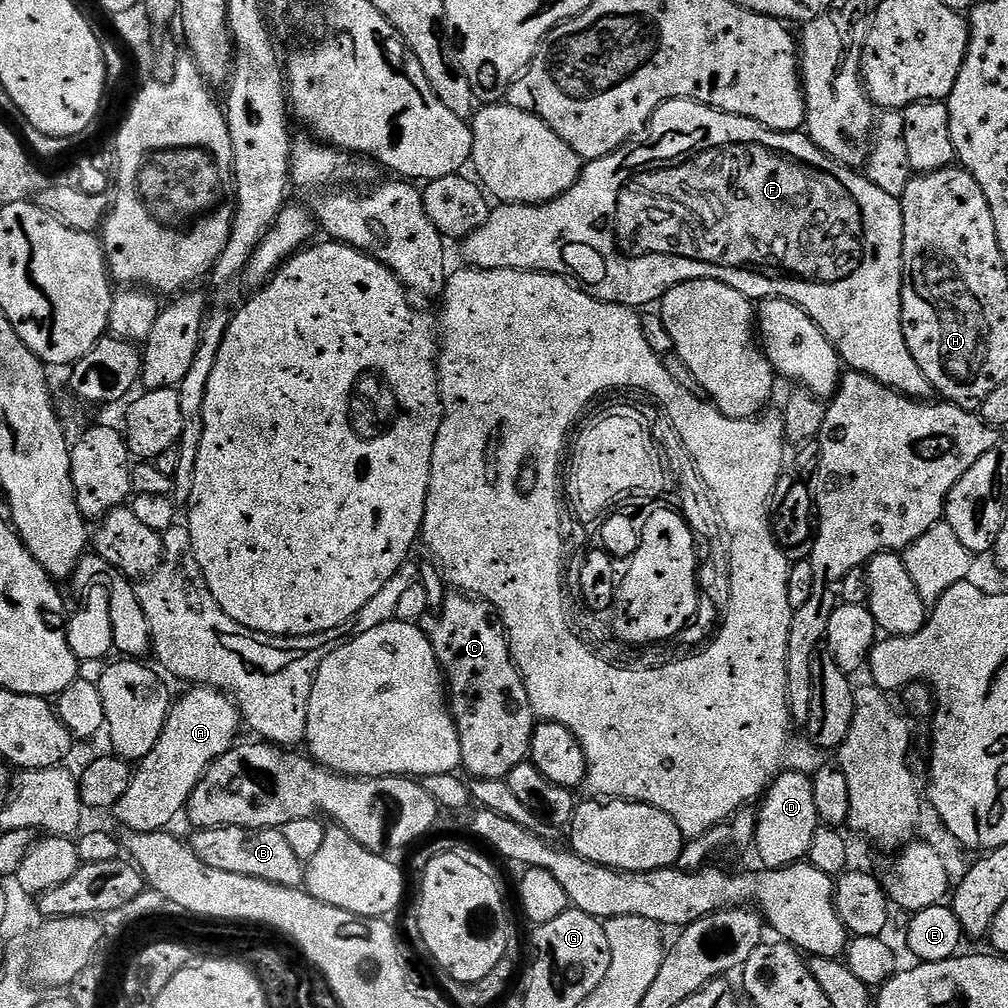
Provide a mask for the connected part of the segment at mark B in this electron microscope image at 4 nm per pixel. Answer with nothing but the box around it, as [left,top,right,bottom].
[190,828,305,888]

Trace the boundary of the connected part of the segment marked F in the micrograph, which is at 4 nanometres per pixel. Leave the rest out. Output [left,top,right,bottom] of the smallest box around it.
[463,100,934,401]

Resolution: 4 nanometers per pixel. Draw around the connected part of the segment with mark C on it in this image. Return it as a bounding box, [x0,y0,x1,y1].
[427,594,538,780]

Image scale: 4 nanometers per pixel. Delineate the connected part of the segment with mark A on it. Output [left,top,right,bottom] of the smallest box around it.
[114,686,242,832]

